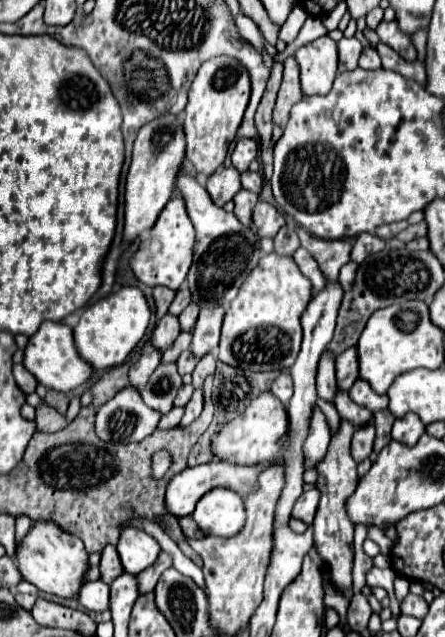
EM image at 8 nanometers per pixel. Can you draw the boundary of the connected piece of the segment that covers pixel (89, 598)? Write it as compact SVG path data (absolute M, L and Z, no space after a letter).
M86 582L78 592L78 602L92 612L108 610L108 594L110 588L104 582Z

